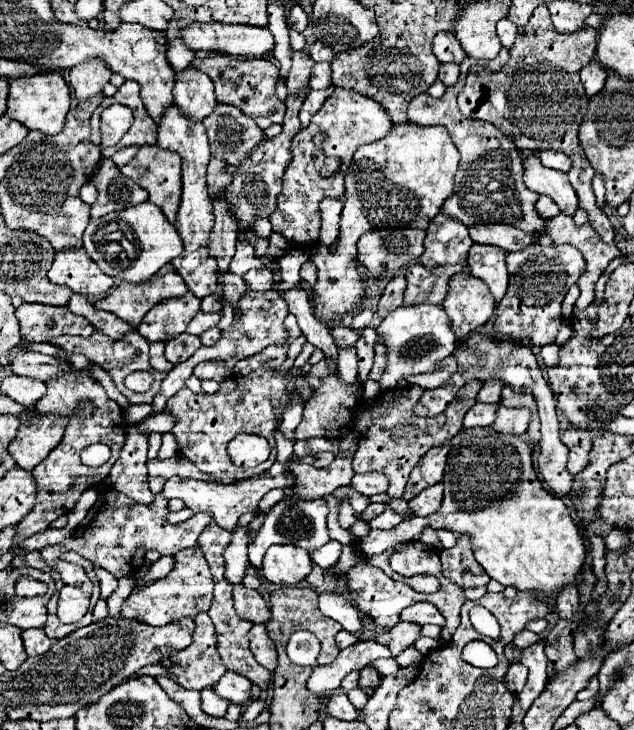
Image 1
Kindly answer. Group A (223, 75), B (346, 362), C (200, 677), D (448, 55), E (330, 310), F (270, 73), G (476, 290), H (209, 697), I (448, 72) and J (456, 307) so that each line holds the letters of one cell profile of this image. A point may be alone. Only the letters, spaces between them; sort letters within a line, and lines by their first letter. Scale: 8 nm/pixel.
A F
B
C
D
E
G J
H
I

